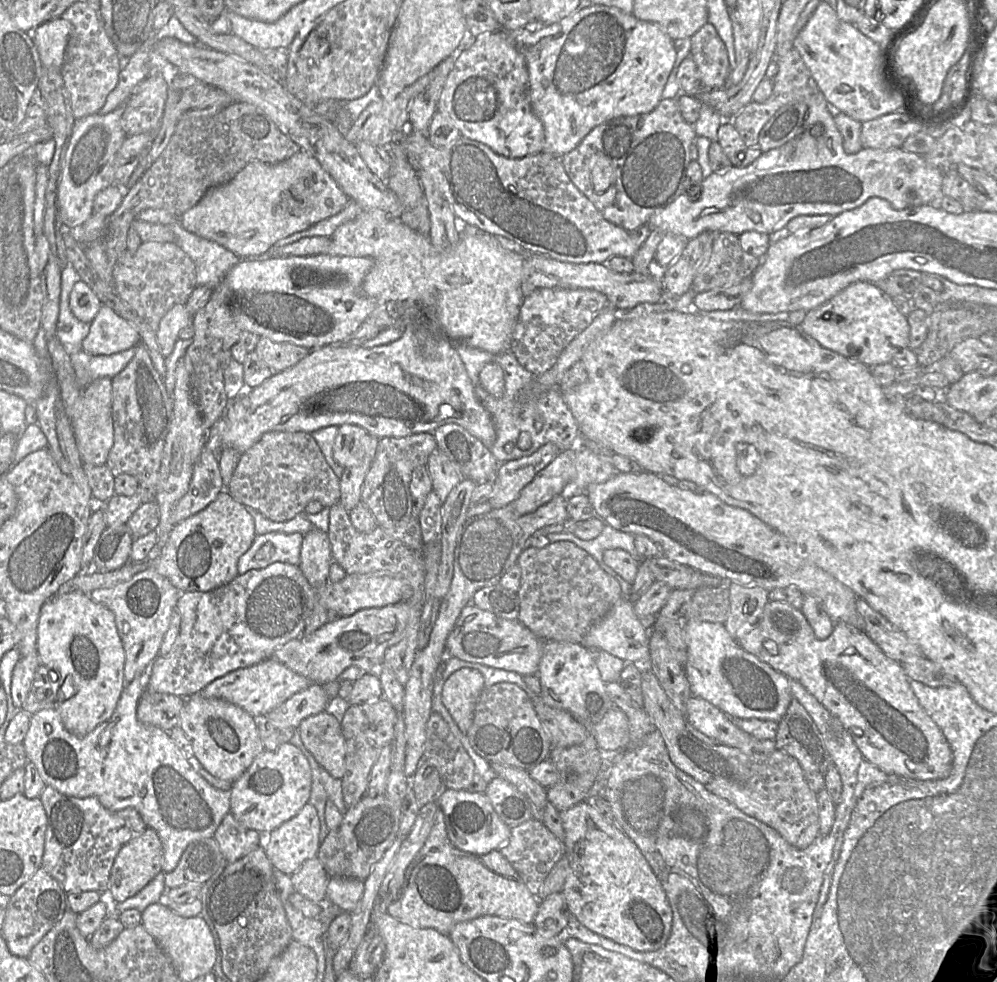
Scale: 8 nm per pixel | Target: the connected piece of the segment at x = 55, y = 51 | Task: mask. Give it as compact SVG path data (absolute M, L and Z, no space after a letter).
M64 18L51 19L32 32L42 66L61 70L67 44L72 33L72 24Z

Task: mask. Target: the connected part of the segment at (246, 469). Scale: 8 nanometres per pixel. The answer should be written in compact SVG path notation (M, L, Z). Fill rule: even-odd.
M271 431L262 435L258 442L256 442L251 448L246 450L240 455L238 464L233 472L231 480L226 487L226 490L245 507L252 507L262 513L265 517L275 522L284 522L294 518L297 514L303 512L307 504L311 501L318 501L324 507L331 507L340 502L340 479L336 476L334 471L328 465L323 453L321 452L318 444L314 440L311 433L307 432L286 432L286 431Z

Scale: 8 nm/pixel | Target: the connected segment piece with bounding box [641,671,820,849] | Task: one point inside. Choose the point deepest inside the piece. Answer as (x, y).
(771, 787)

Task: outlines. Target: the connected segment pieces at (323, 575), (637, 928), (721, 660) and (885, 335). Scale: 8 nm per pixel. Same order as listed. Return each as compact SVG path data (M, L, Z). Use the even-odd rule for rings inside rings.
M313 528L303 536L298 567L309 584L314 588L319 588L330 581L329 572L332 562L328 535Z
M580 802L559 813L565 832L565 838L563 841L563 855L566 856L569 861L569 872L561 892L565 897L571 916L575 916L582 925L592 932L613 940L616 943L628 946L633 950L651 952L662 948L666 944L671 933L672 910L660 881L654 874L640 849L620 828L618 828L617 825L608 822L589 802Z
M684 620L687 662L684 672L692 696L710 702L730 718L779 722L793 698L790 679L745 651L729 634L724 624Z
M871 282L850 284L824 304L807 311L800 326L822 347L868 367L891 363L897 352L909 348L907 316L897 309L892 297Z

